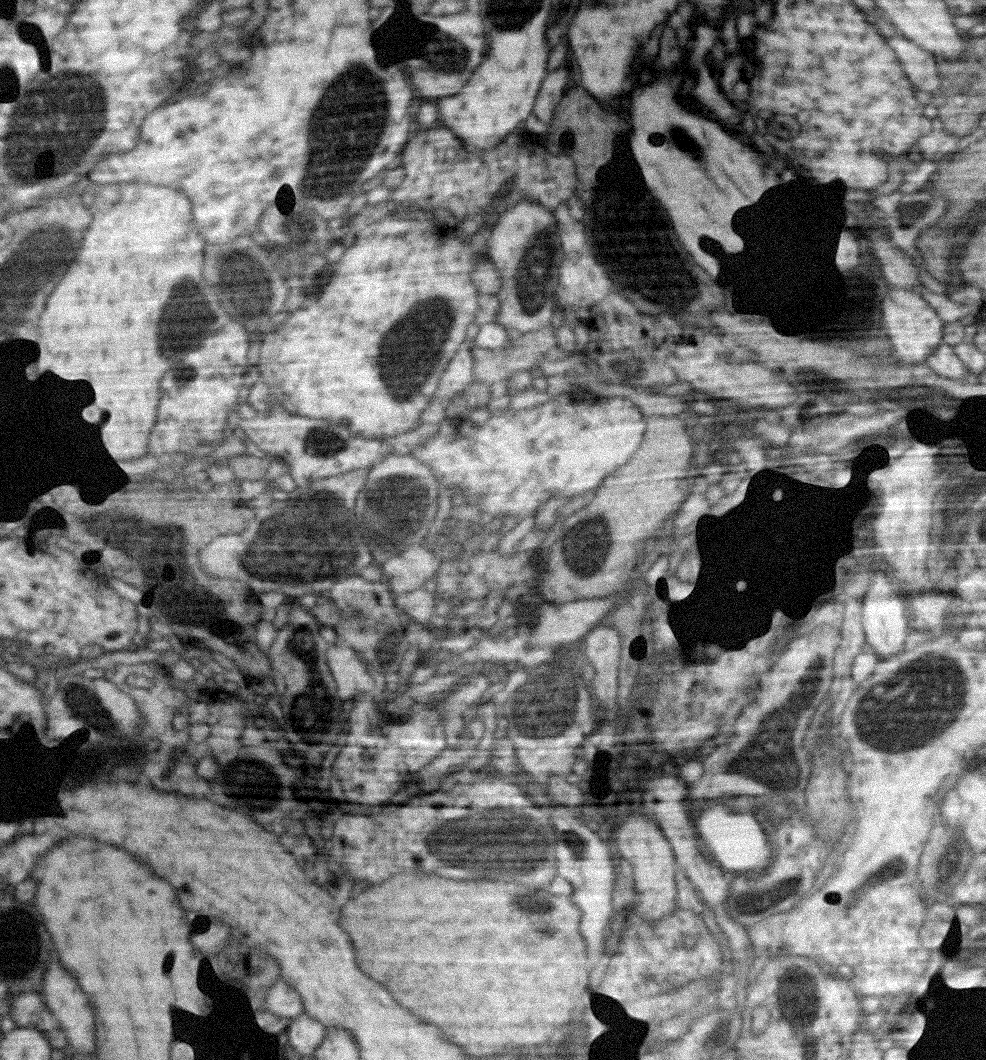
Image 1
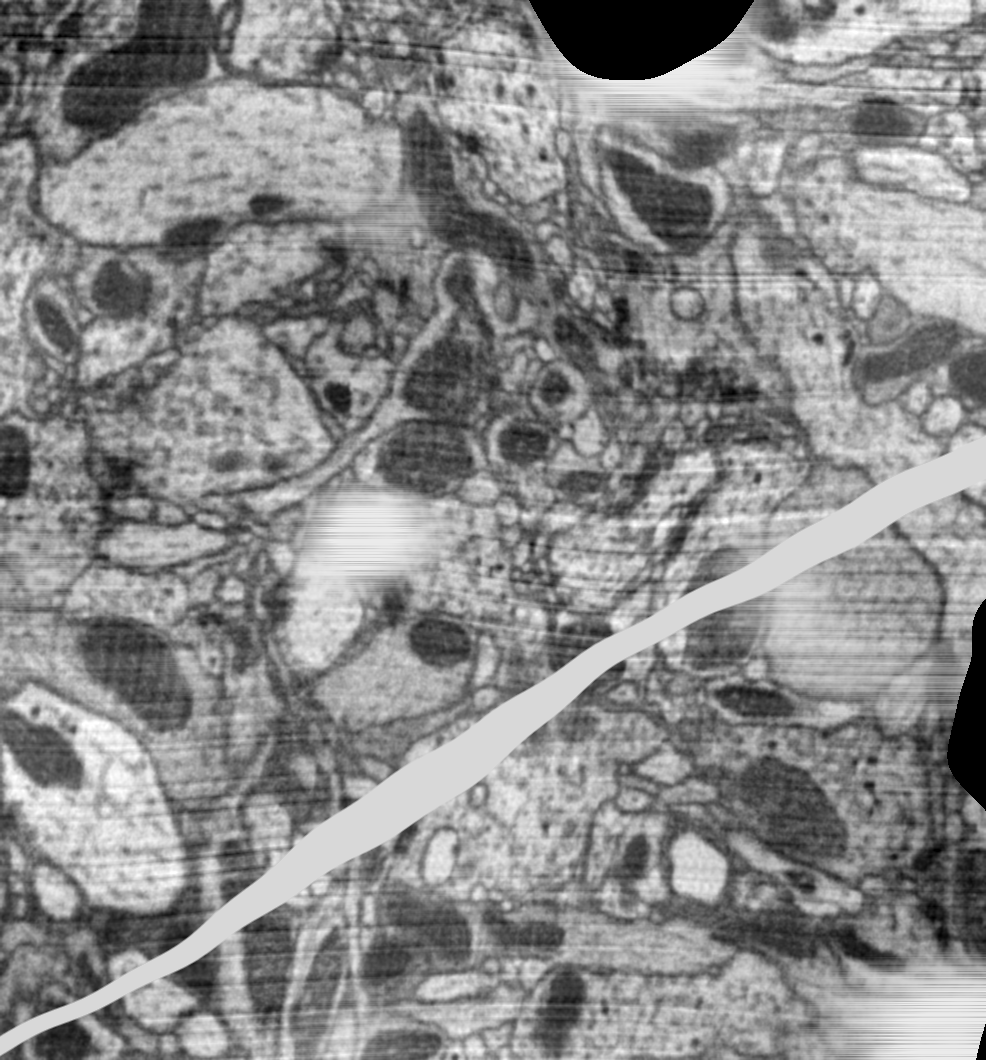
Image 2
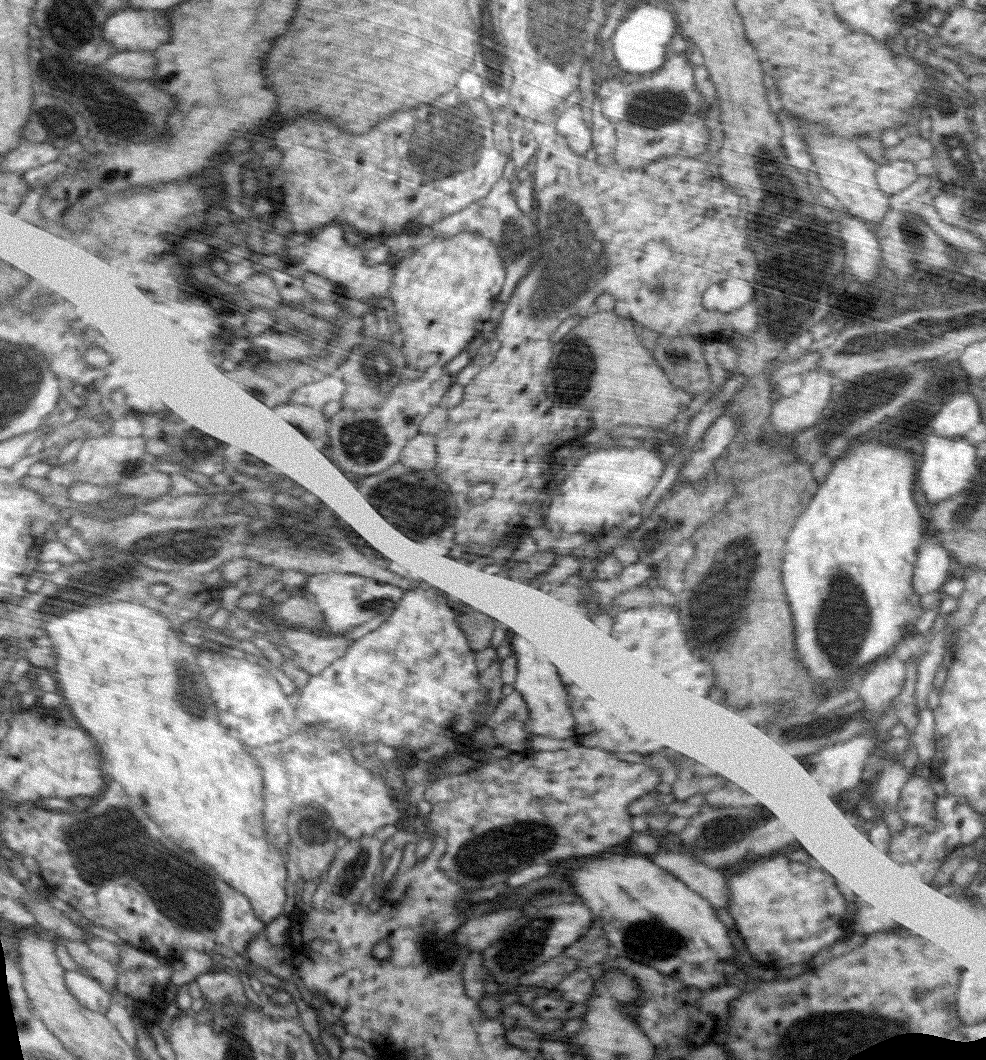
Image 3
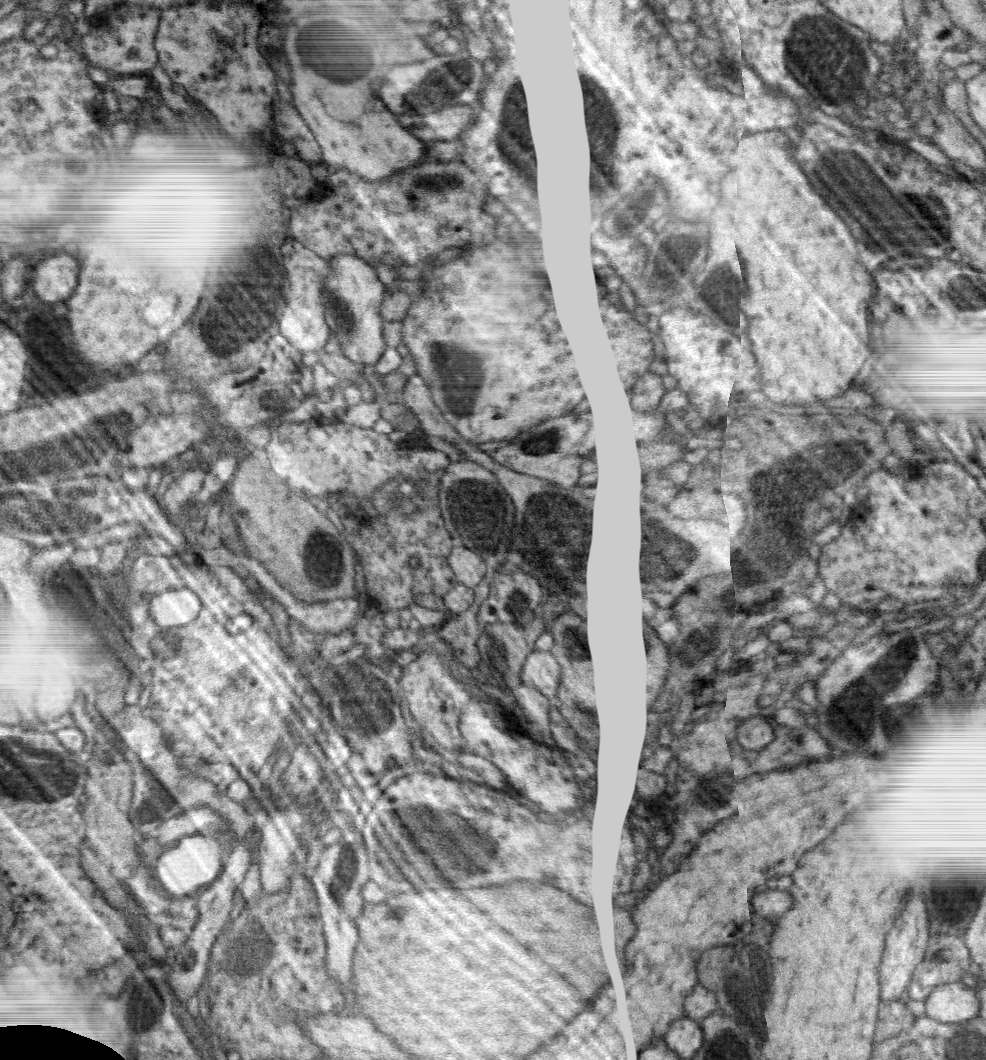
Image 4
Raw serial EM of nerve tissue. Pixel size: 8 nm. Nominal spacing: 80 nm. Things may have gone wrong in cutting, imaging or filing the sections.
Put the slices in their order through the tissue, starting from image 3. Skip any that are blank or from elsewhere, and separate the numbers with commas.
3, 2, 4, 1

